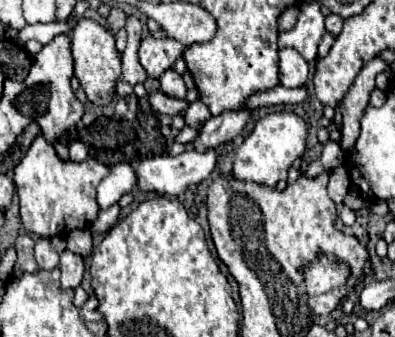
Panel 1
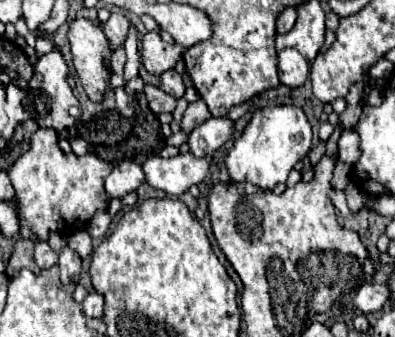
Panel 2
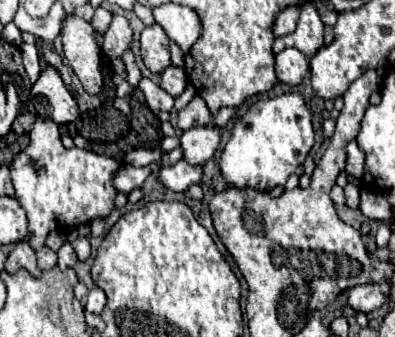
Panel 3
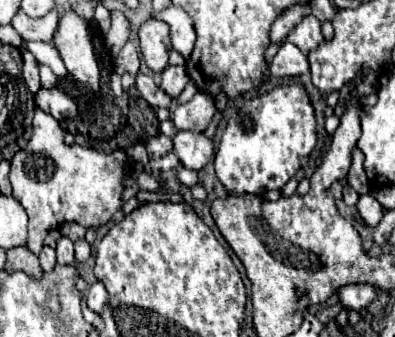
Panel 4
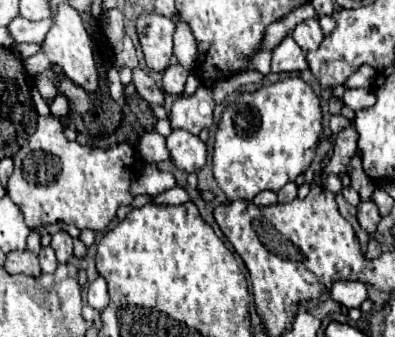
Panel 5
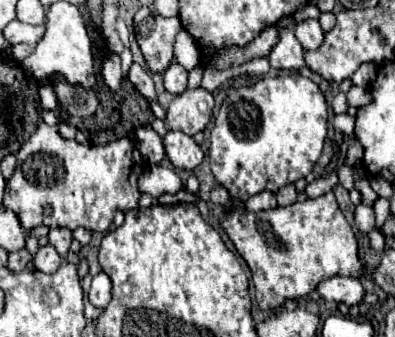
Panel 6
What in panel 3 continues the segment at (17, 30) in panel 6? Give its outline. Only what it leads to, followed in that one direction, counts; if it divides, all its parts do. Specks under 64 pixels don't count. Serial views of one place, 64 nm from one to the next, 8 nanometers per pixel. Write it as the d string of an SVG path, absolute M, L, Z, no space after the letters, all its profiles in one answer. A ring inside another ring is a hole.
M56 2L52 6L52 10L48 12L48 16L44 16L42 20L30 20L30 16L24 12L24 8L20 6L18 12L16 12L16 18L14 18L14 24L24 30L24 32L30 32L32 36L40 36L44 40L54 40L56 34L60 32L62 28L62 22L66 18L66 12L64 12L64 6L60 2Z

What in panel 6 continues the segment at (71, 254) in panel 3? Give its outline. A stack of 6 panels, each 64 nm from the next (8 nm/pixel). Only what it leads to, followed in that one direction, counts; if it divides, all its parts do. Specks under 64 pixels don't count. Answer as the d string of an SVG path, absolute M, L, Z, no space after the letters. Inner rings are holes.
M50 228L48 238L50 238L50 244L56 248L56 252L60 252L60 256L66 258L72 242L72 232L68 228Z

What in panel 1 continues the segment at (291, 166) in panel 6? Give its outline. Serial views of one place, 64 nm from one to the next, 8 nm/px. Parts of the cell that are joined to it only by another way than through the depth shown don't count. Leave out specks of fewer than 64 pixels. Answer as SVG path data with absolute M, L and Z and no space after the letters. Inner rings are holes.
M292 112L268 114L260 118L252 130L252 134L238 146L234 158L232 176L238 180L252 180L256 184L276 186L278 180L286 178L290 164L300 158L306 150L306 124Z

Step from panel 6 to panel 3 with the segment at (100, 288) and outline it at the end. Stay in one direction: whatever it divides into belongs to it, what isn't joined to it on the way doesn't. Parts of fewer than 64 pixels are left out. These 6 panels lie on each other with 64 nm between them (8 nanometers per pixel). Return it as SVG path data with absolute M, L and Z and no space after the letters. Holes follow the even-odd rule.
M94 286L86 298L86 304L84 308L92 314L101 315L107 302L107 297L98 286Z

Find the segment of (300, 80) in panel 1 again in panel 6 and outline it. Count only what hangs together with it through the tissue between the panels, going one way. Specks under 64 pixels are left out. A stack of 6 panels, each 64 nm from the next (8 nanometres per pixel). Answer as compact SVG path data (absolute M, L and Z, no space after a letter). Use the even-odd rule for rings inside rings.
M292 28L280 30L280 40L270 52L270 66L276 70L300 70L306 66L304 48L294 36Z

